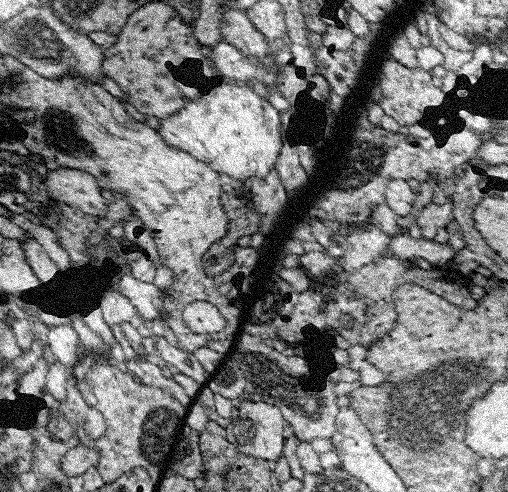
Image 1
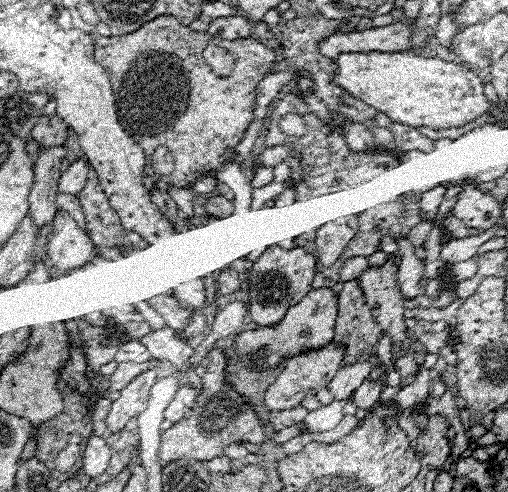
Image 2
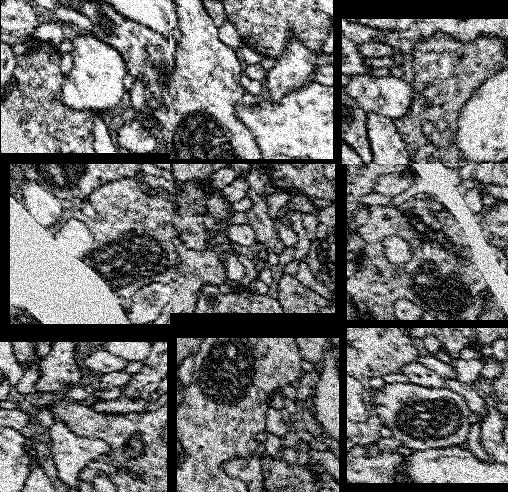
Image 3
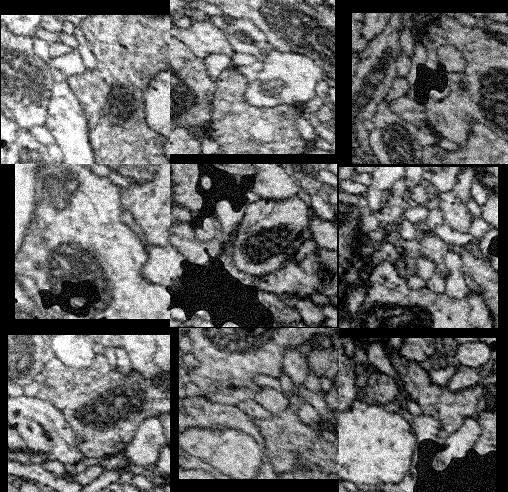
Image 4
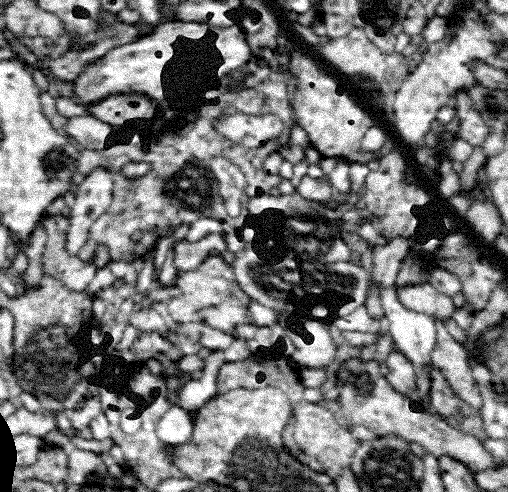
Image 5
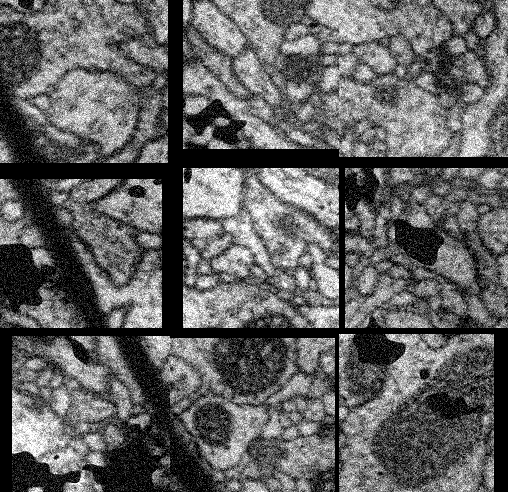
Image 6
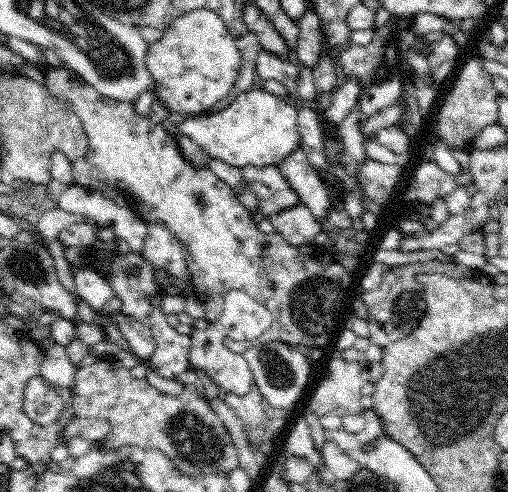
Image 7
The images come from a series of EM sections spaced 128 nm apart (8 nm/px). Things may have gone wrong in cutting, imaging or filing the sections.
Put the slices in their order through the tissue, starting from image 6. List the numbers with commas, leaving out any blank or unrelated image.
6, 7, 1, 4, 3, 5, 2

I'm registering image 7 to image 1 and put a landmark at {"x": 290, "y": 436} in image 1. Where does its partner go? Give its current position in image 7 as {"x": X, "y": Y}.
{"x": 311, "y": 423}

